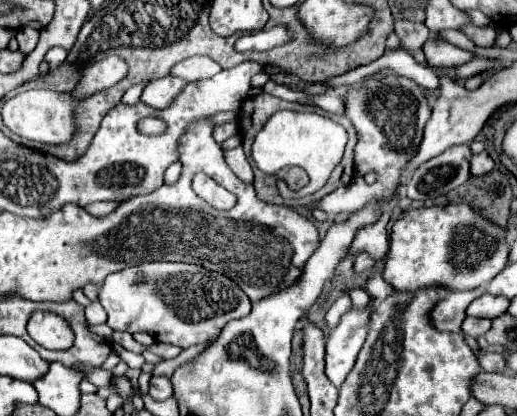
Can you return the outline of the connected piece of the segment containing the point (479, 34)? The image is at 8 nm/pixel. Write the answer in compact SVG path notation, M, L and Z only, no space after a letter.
M465 25L461 29L477 47L493 47L495 39L497 39L497 31L495 27L477 27L477 25Z

